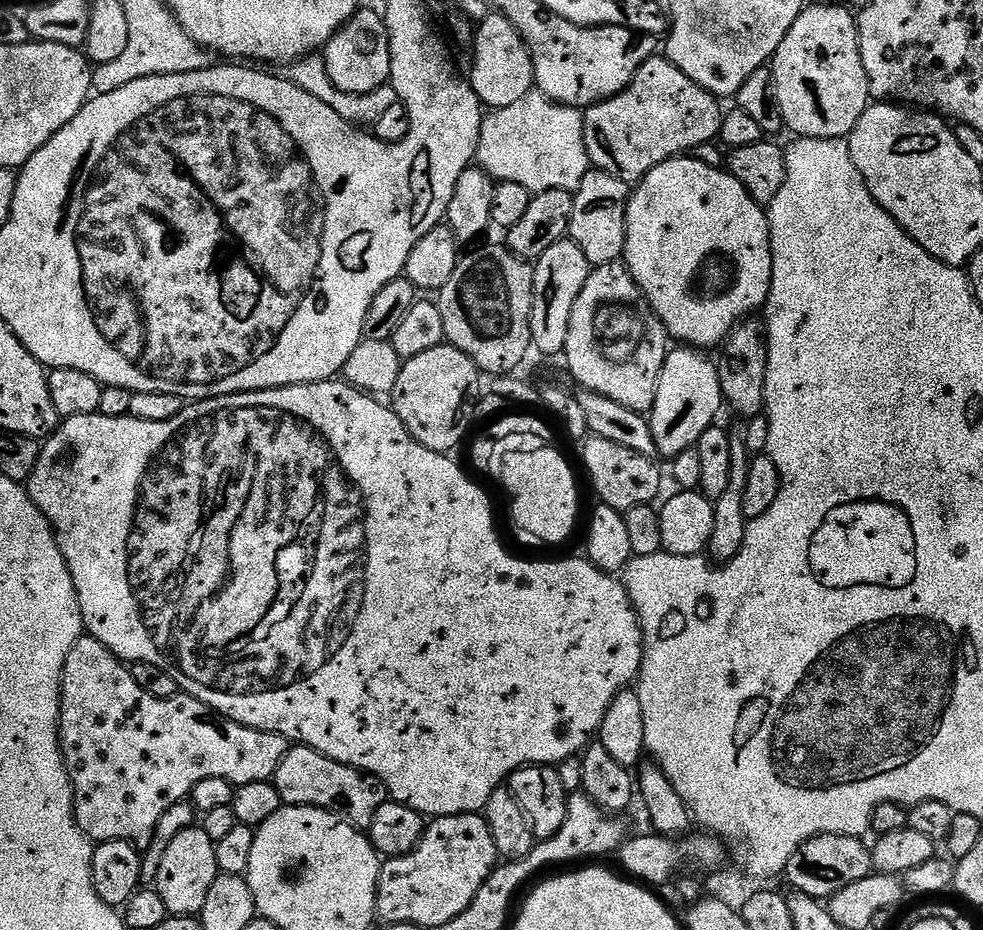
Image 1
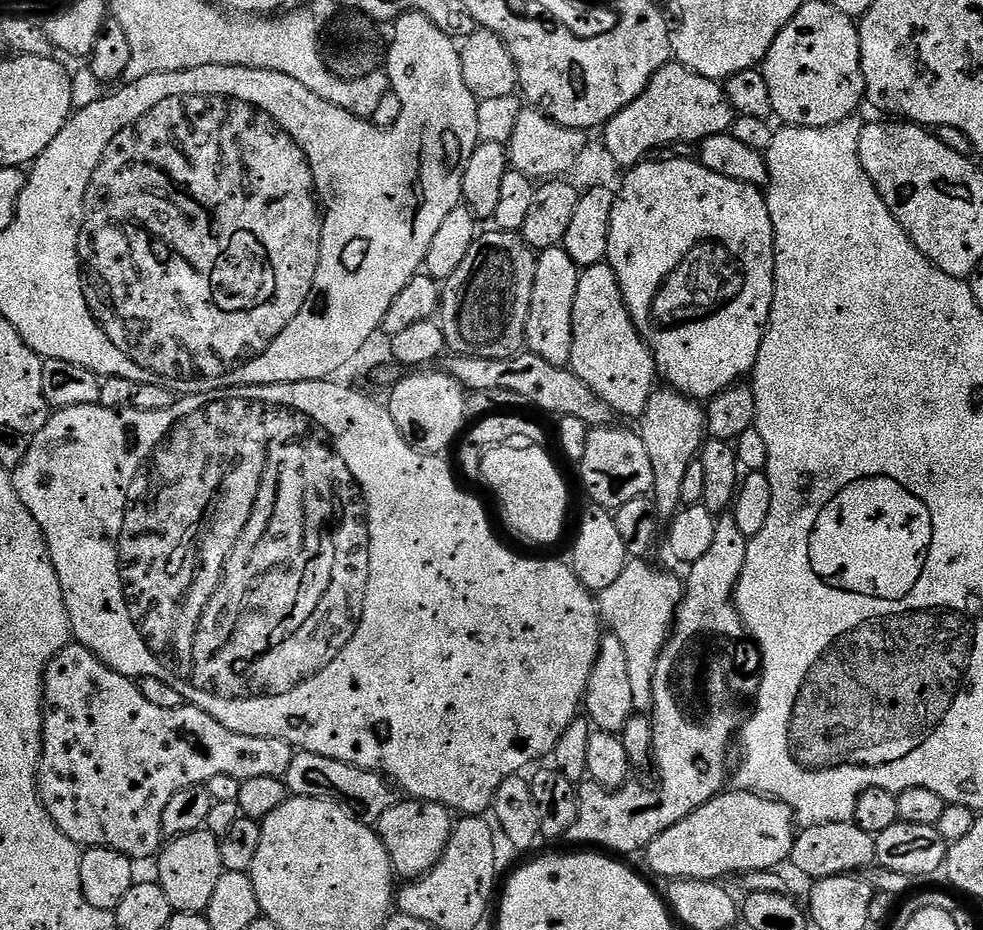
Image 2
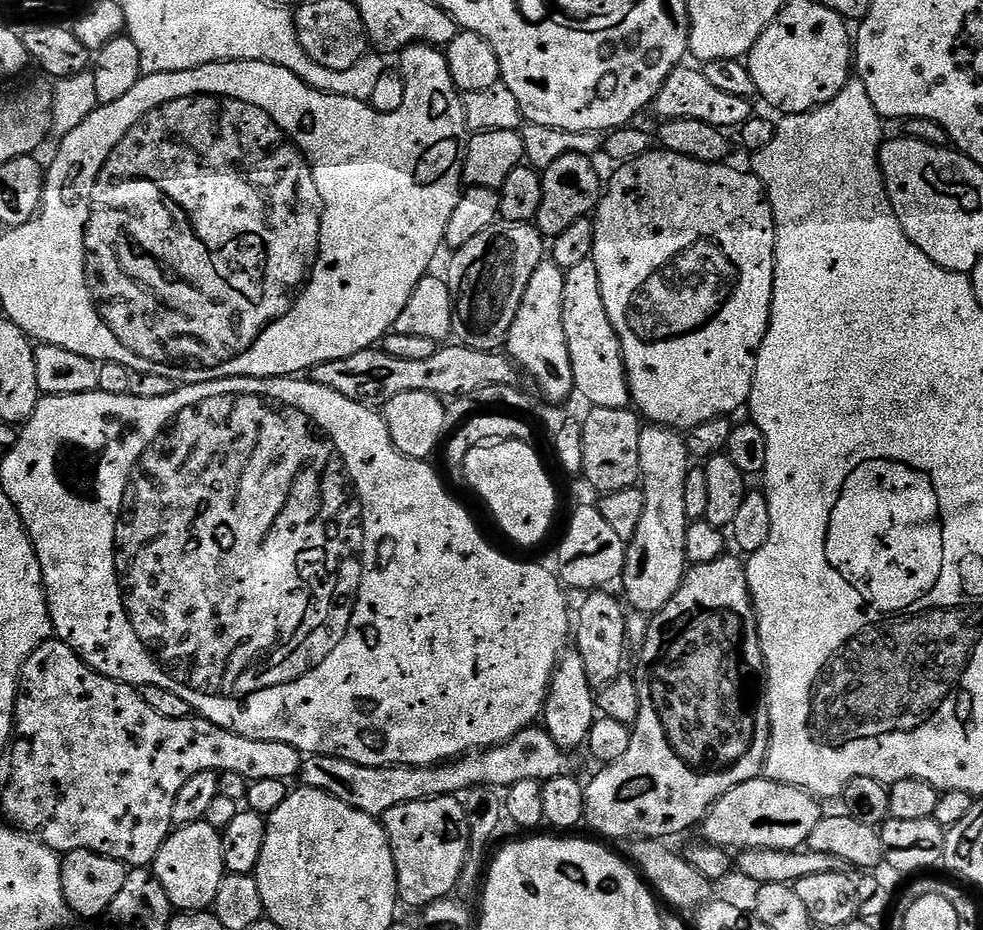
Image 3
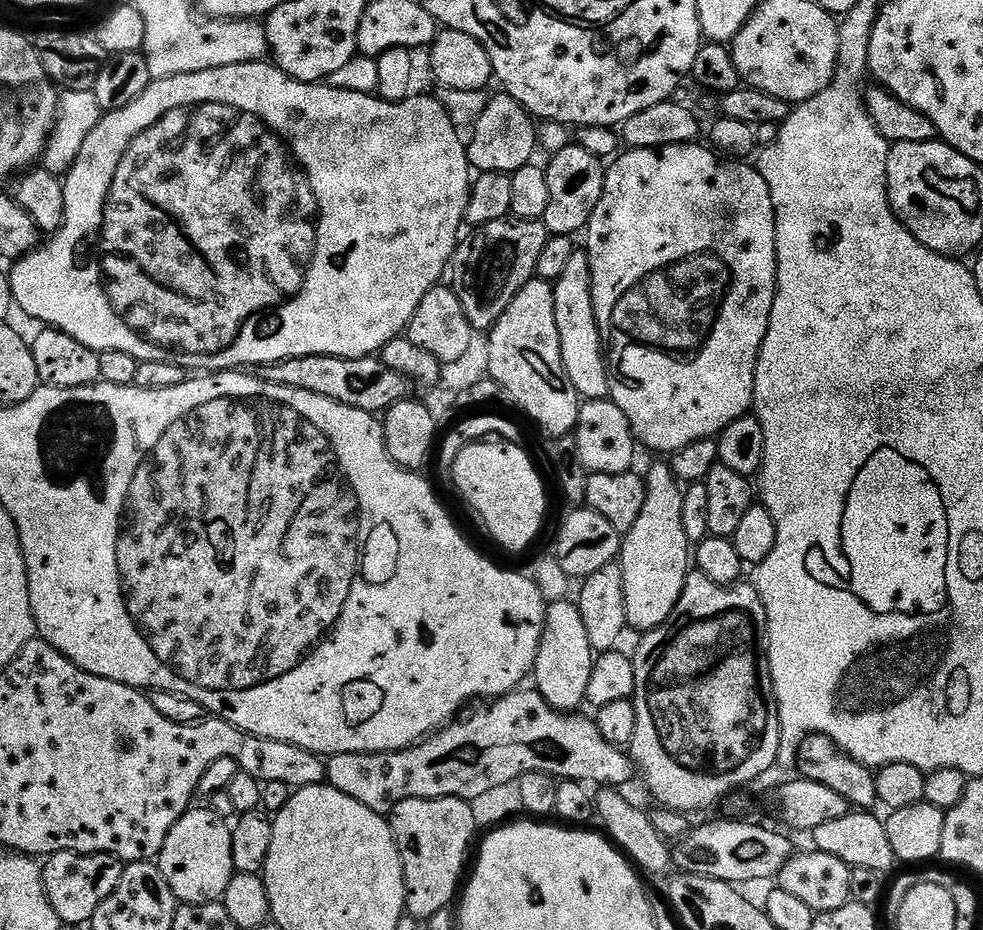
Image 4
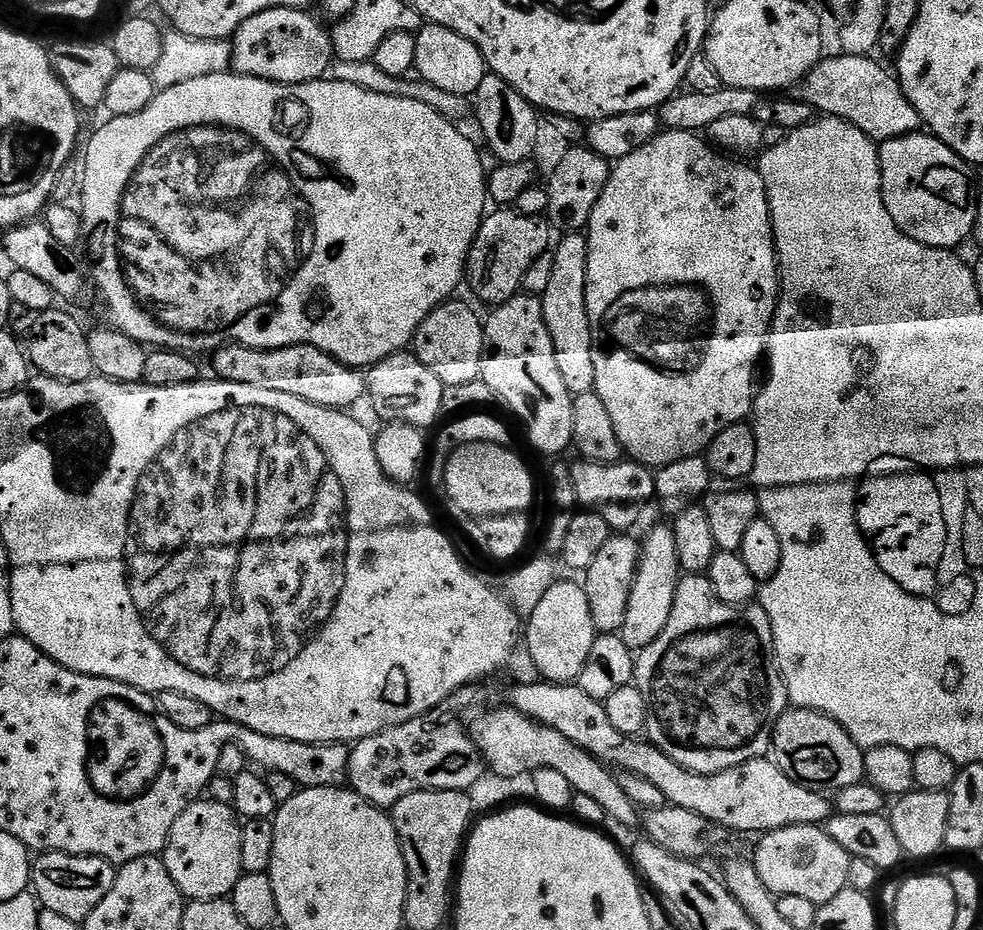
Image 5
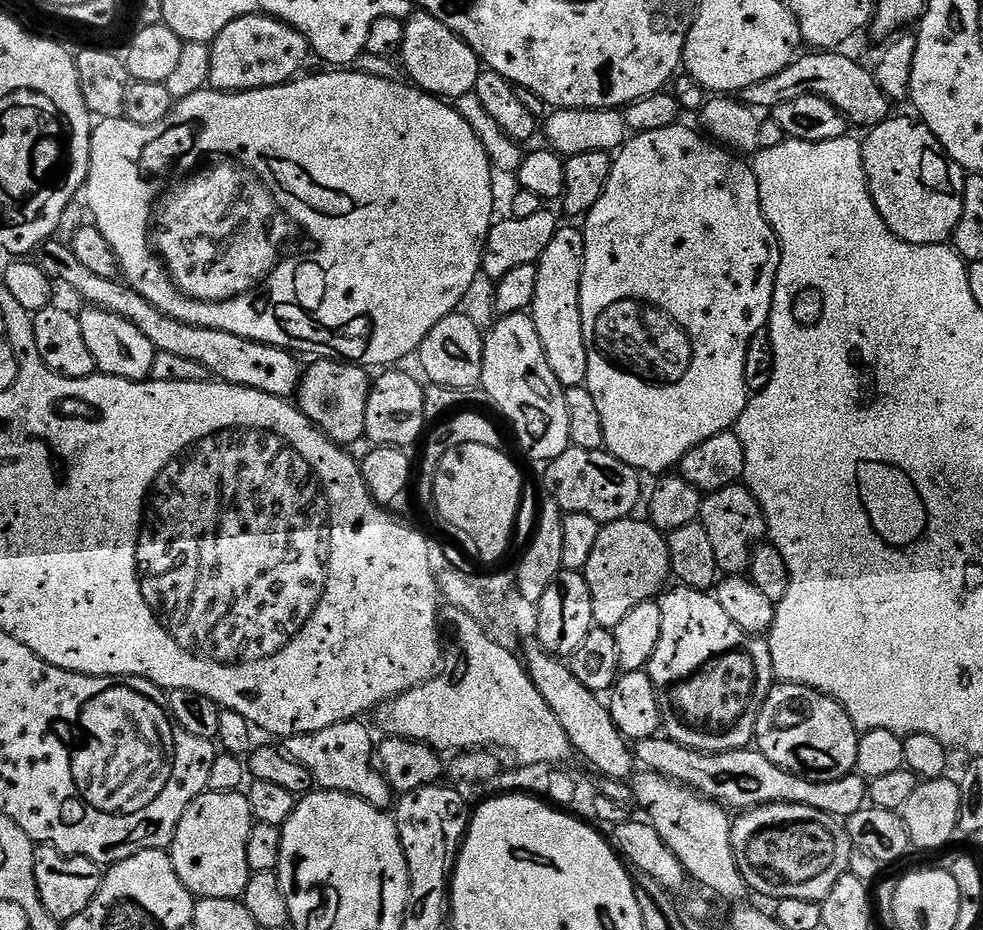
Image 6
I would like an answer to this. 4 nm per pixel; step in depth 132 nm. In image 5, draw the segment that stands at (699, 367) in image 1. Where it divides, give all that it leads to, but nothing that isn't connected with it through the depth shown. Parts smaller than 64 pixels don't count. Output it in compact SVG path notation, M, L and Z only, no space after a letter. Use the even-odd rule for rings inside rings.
M665 523L650 529L648 537L640 544L640 564L636 568L634 586L630 590L630 602L626 606L626 622L622 622L618 633L628 648L639 650L650 646L650 642L654 642L654 638L658 638L658 634L662 634L662 630L666 630L666 622L670 619L670 606L674 606L674 594L681 575L678 550L674 547L674 534L671 527Z

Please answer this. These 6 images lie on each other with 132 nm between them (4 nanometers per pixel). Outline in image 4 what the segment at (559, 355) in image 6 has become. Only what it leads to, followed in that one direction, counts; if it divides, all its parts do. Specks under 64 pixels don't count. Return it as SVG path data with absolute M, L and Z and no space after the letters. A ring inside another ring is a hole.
M573 251L562 278L554 282L554 318L558 318L558 338L562 342L562 362L574 390L584 400L606 400L608 394L608 365L600 331L596 325L592 301L592 275L587 251Z

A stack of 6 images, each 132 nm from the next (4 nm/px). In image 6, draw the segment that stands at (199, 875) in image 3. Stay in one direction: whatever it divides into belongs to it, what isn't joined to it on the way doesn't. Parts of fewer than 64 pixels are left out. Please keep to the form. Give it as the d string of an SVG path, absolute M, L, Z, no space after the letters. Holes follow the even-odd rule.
M203 792L182 814L172 839L170 855L178 878L193 897L239 900L249 878L246 841L253 826L247 795L238 792Z

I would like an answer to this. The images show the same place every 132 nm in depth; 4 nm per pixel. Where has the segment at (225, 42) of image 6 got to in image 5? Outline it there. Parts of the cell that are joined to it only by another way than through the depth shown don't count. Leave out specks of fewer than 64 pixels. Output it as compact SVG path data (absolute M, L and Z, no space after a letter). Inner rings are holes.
M271 8L262 14L254 14L254 18L246 18L246 22L238 26L235 36L230 40L232 46L231 71L279 84L309 84L315 80L325 79L334 64L332 33L327 27L323 28L311 16L312 14L311 11L302 8Z

